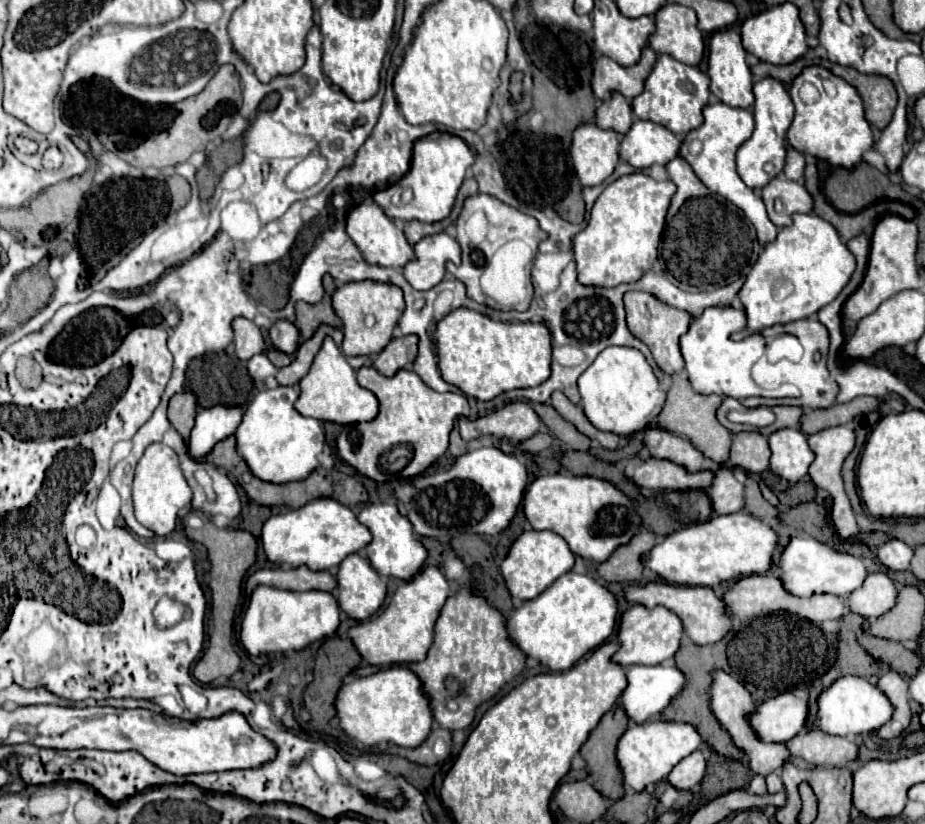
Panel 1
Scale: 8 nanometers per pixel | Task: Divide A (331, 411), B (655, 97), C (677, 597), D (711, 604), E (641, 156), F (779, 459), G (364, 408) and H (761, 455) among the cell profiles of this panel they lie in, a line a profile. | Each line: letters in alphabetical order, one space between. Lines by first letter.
A G
B
C D
E
F
H

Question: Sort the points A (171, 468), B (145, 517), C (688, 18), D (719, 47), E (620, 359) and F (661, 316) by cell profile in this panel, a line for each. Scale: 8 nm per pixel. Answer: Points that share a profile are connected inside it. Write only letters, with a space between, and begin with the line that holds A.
A B
C
D
E
F

